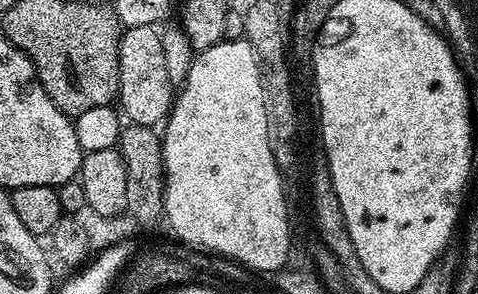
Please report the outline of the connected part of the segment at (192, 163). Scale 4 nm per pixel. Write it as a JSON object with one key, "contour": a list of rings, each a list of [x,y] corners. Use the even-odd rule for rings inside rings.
{"contour":[[[222,40],[210,48],[199,51],[192,59],[192,67],[186,76],[183,86],[179,87],[172,103],[172,111],[162,126],[162,141],[164,144],[164,212],[172,227],[171,233],[184,234],[192,242],[204,242],[205,248],[228,250],[229,256],[243,258],[244,262],[251,262],[252,266],[274,267],[280,263],[280,258],[290,258],[284,250],[284,208],[280,203],[280,181],[276,180],[276,170],[272,170],[272,158],[268,158],[268,148],[271,140],[268,138],[266,109],[263,104],[262,80],[260,79],[259,64],[252,45],[247,40]]]}

